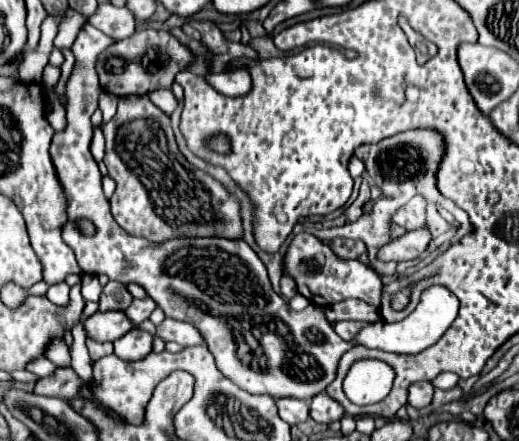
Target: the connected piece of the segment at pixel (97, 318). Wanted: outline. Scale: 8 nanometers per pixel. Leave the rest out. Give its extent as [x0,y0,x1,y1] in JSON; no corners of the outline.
[84,312,132,342]

